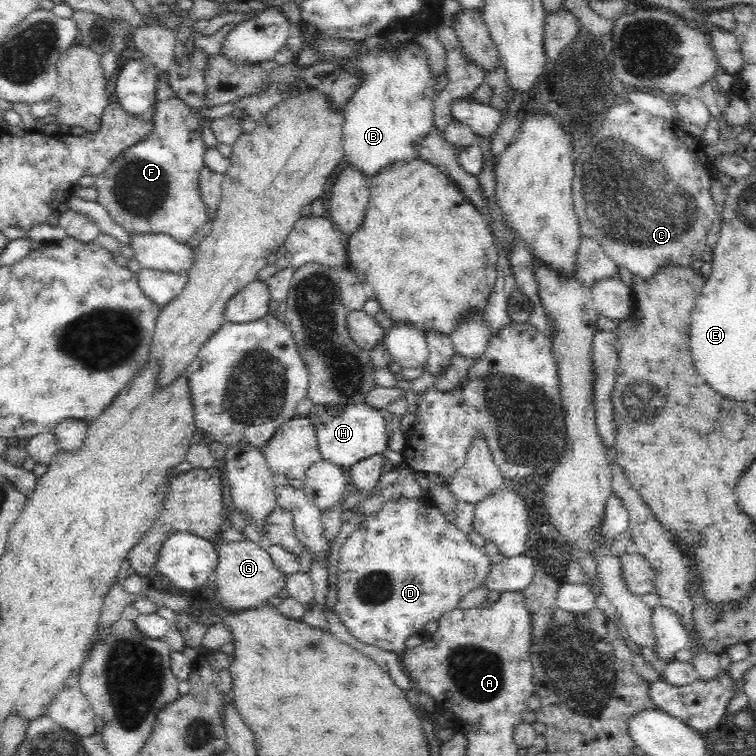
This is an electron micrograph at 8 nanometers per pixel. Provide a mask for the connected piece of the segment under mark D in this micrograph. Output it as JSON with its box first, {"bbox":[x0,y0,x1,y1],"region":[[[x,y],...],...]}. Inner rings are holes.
{"bbox":[333,497,495,653],"region":[[[401,497],[396,501],[386,501],[382,508],[366,516],[354,532],[344,541],[339,549],[338,572],[337,572],[337,603],[333,611],[340,618],[340,622],[348,628],[350,635],[354,636],[360,643],[378,647],[384,651],[394,653],[404,652],[406,639],[414,634],[420,634],[424,626],[432,620],[438,620],[443,614],[451,610],[458,609],[458,602],[472,592],[474,588],[480,588],[482,582],[486,580],[488,572],[492,570],[495,558],[491,558],[484,553],[483,548],[477,547],[469,539],[466,533],[463,533],[454,522],[446,521],[446,518],[440,514],[438,508],[424,508],[420,504],[420,499]]]}

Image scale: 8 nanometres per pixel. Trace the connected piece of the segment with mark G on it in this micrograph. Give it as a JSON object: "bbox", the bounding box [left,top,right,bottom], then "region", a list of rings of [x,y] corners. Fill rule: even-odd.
{"bbox":[216,537,286,609],"region":[[[247,537],[244,540],[217,544],[218,562],[216,573],[216,598],[228,609],[249,609],[265,604],[272,596],[285,588],[286,574],[280,573],[268,555],[265,544],[256,544]]]}

